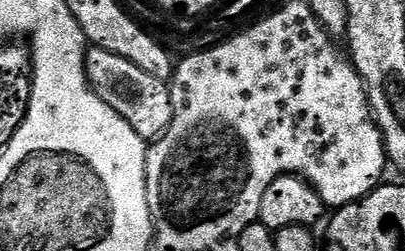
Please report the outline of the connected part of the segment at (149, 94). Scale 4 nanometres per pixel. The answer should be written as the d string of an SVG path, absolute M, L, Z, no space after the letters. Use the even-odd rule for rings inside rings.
M91 46L87 51L87 82L95 89L95 94L124 118L141 136L143 141L151 144L156 138L162 138L173 120L173 104L171 103L171 87L164 79L149 76L137 64L125 60L125 56L117 56L100 46Z

